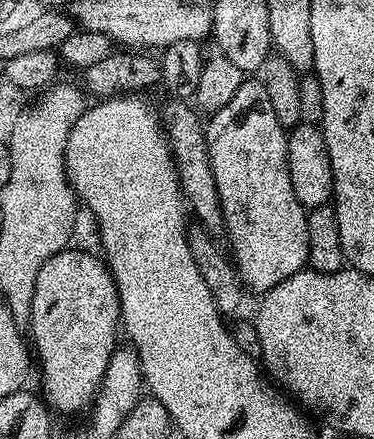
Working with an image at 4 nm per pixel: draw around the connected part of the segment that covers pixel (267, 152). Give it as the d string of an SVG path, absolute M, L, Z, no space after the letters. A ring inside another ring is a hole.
M259 78L244 79L233 99L210 113L205 127L233 265L248 289L251 287L256 294L268 292L285 278L304 271L309 254L308 209L297 202L293 182L289 182L287 132L277 122L277 113Z

